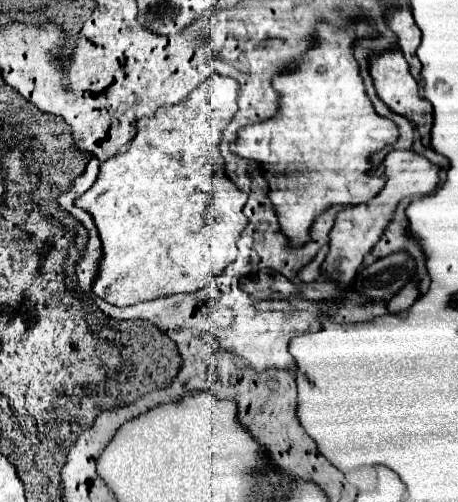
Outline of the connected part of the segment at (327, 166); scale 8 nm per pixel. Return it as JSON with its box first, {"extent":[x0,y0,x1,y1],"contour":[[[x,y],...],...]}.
{"extent":[231,19,399,247],"contour":[[[359,19],[353,25],[335,27],[327,21],[315,25],[315,45],[297,57],[295,67],[279,71],[273,77],[273,89],[279,95],[277,113],[261,123],[245,125],[237,131],[237,139],[231,143],[231,153],[241,159],[255,161],[267,179],[267,197],[277,213],[279,231],[287,235],[291,245],[301,247],[309,241],[309,231],[313,221],[323,215],[333,205],[355,205],[373,199],[385,185],[381,175],[367,175],[371,171],[371,155],[399,139],[397,125],[381,117],[365,91],[363,79],[359,75],[359,61],[353,57],[353,43],[359,39],[375,37],[377,31],[367,21]]]}

